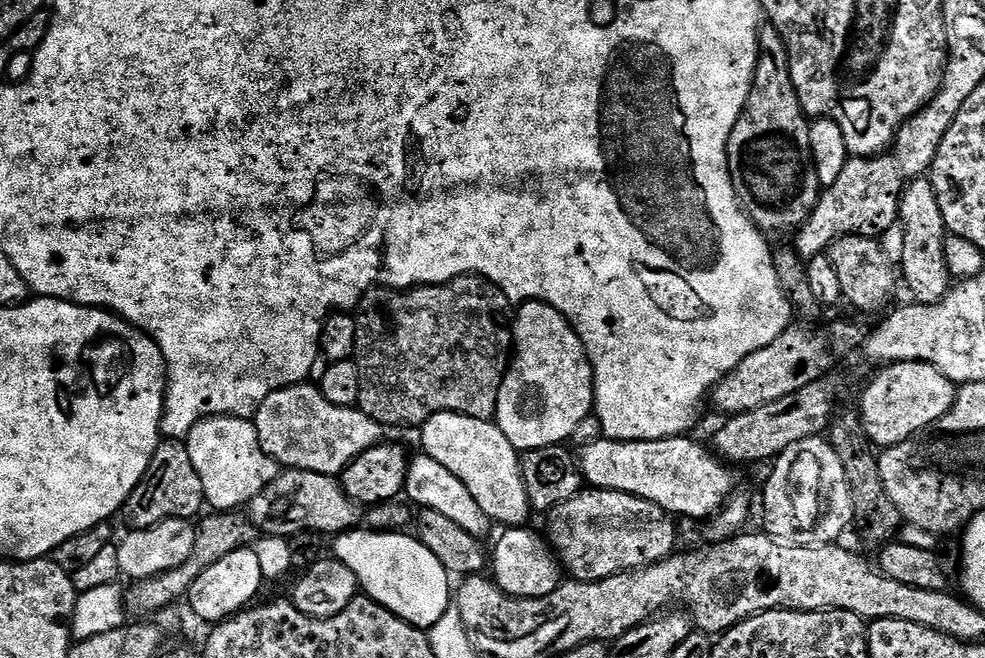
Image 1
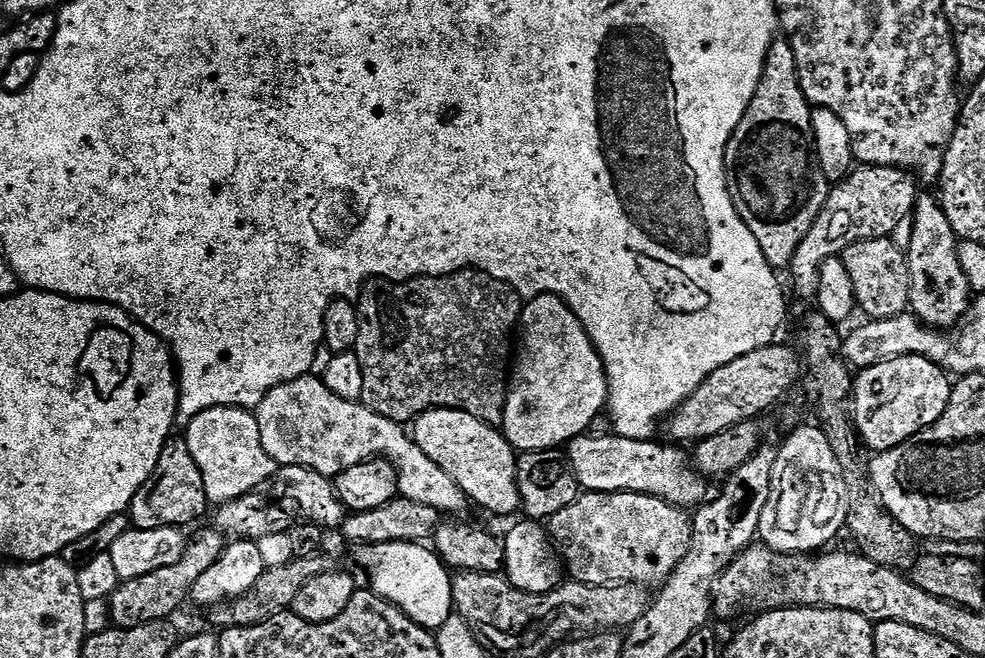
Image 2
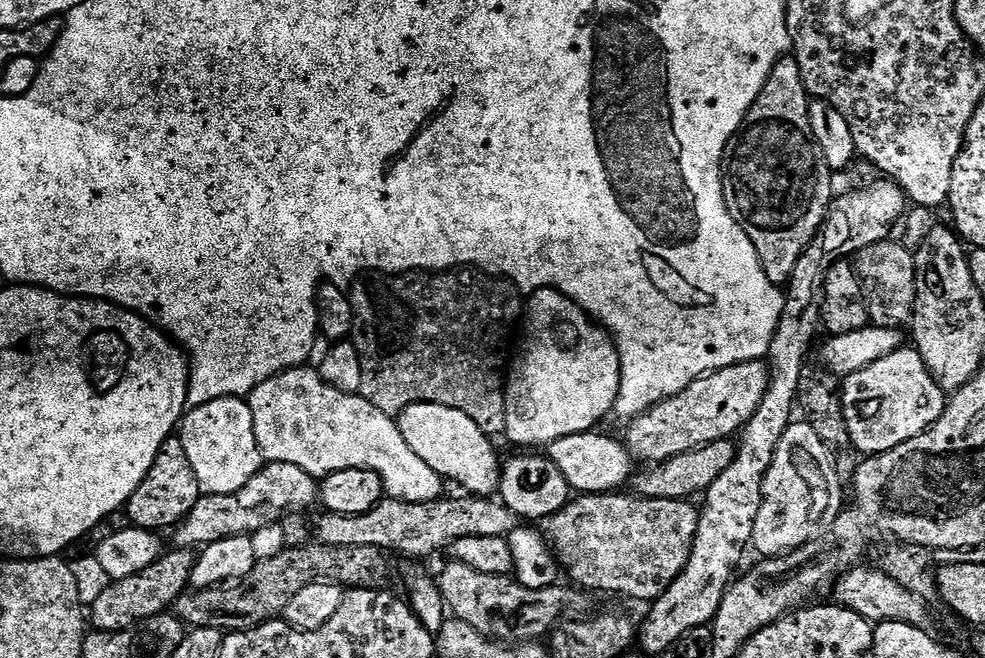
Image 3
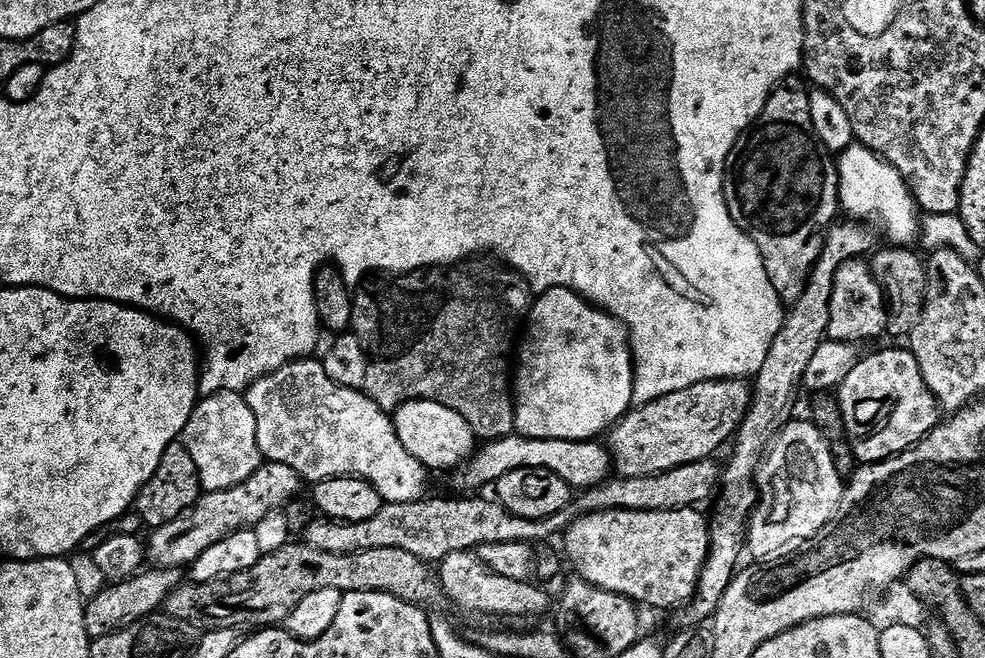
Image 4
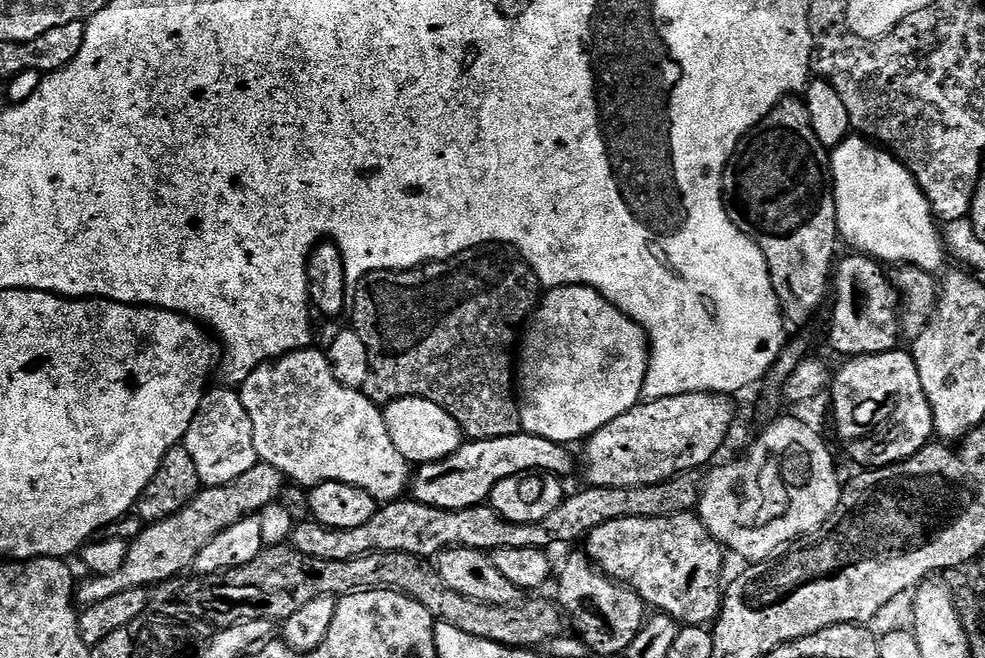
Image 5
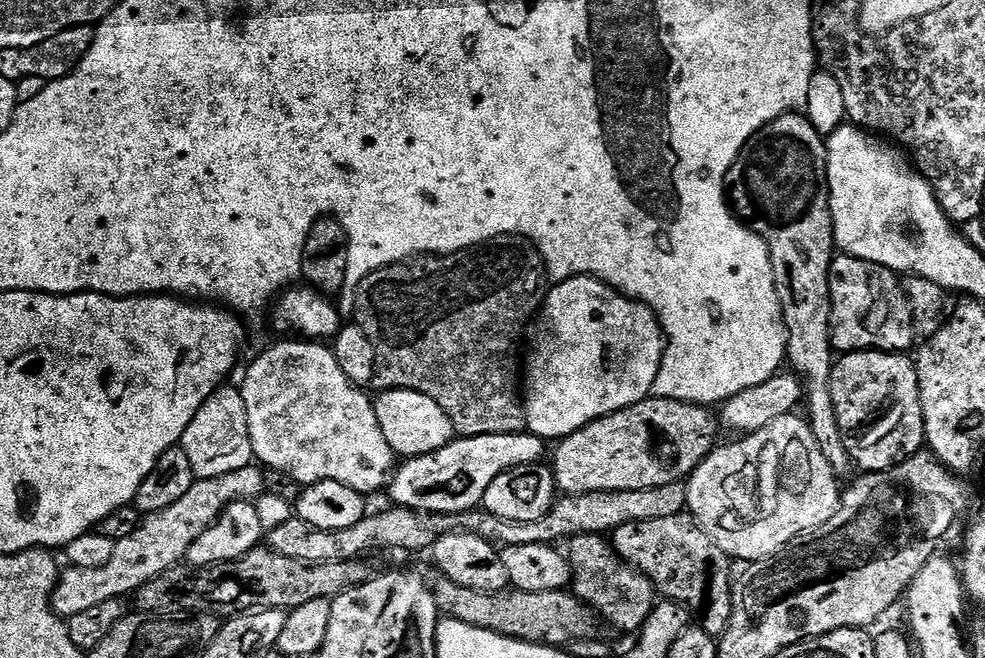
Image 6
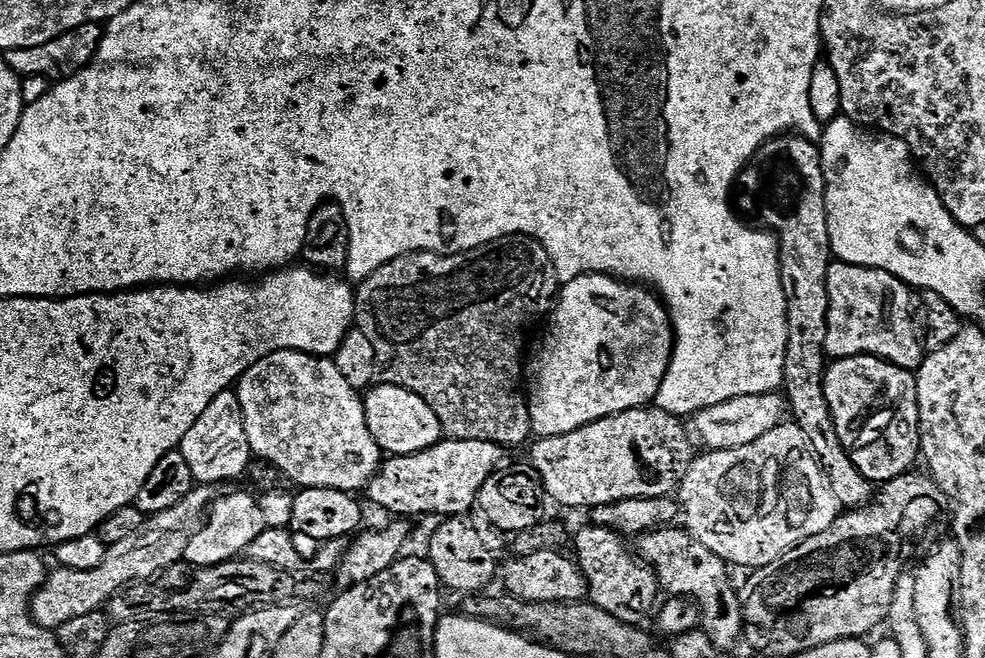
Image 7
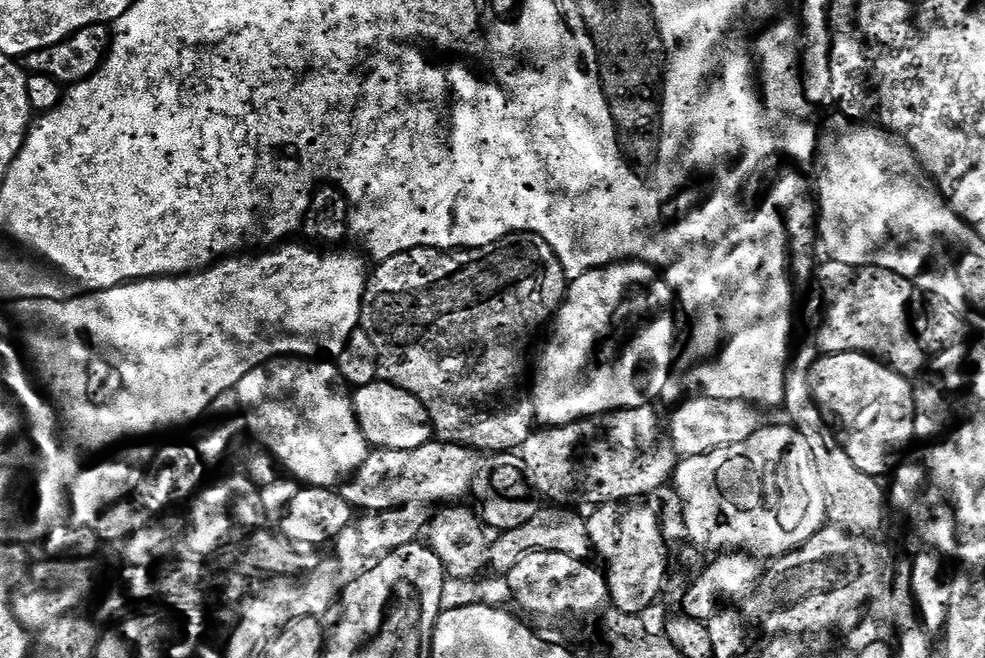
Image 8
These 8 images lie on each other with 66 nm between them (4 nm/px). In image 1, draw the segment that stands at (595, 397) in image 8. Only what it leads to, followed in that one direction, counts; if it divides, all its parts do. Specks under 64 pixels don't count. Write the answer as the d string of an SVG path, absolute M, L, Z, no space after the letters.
M526 300L515 309L512 342L514 351L504 384L498 390L494 422L521 454L536 448L563 445L568 442L564 440L570 439L583 426L584 419L587 416L589 419L594 412L594 378L582 342L565 316L544 300Z

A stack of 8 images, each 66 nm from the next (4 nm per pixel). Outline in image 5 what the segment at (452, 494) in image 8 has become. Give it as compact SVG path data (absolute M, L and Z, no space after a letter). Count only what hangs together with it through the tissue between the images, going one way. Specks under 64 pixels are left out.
M523 430L516 436L465 442L445 460L419 465L410 480L410 496L420 504L442 510L475 508L491 497L492 487L502 482L502 478L523 472L551 472L561 478L567 477L572 468L572 456L568 452L571 451L565 445L531 436Z

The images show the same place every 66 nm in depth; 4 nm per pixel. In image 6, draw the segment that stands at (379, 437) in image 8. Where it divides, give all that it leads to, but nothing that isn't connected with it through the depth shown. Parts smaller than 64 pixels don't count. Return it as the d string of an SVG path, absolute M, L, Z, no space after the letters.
M395 388L389 392L379 393L374 403L378 426L382 426L382 434L386 442L390 442L397 457L425 456L442 450L442 446L446 446L454 439L454 429L450 418L446 418L438 402L434 402L434 398L426 398L426 394Z

